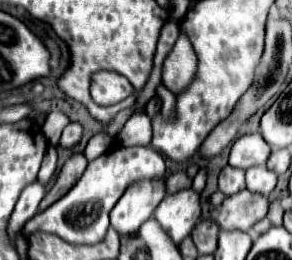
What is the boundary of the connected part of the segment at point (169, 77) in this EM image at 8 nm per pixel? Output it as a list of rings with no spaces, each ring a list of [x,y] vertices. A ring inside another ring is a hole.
[[[180,33],[180,37],[176,39],[172,51],[164,59],[162,83],[174,95],[178,95],[194,79],[196,67],[198,67],[198,57],[194,53],[194,47],[190,45],[190,39],[184,33]]]

